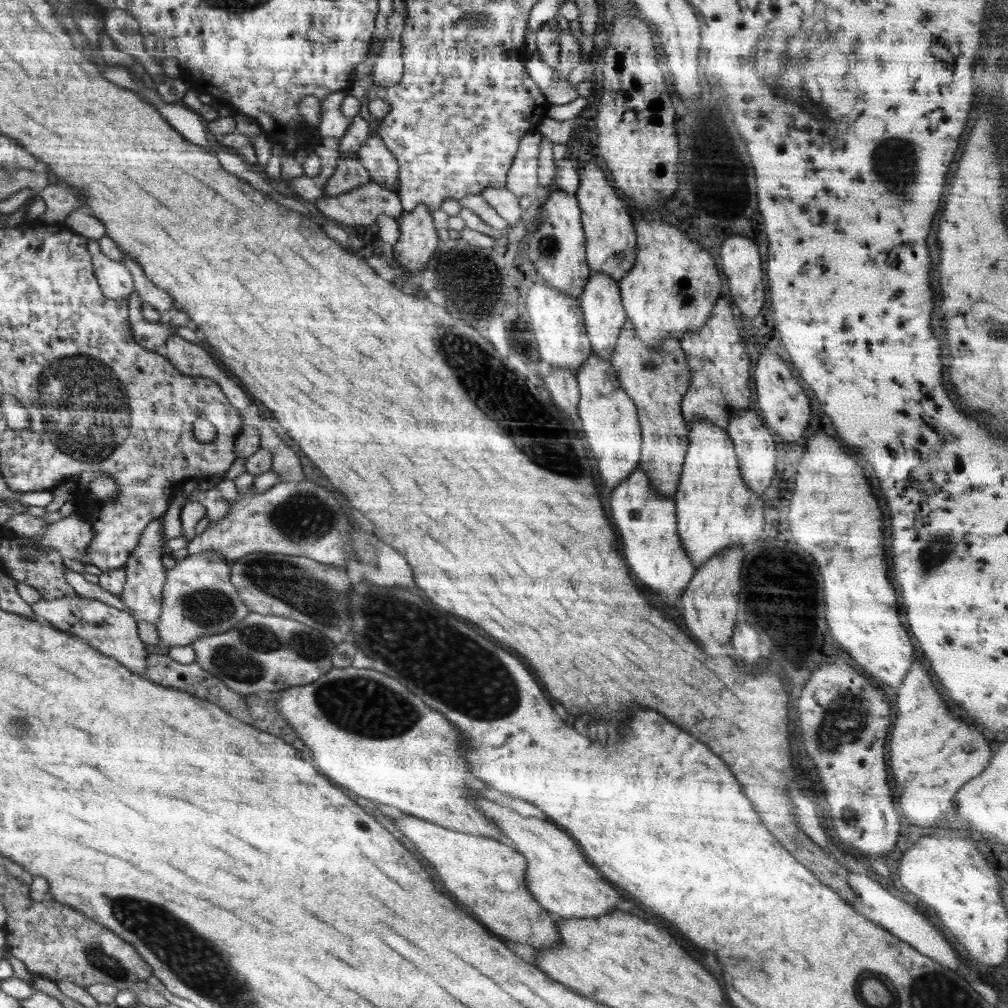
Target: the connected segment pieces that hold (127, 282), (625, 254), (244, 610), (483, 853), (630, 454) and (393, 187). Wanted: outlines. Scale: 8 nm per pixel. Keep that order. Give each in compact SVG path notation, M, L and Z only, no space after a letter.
M88 239L87 249L93 261L93 270L104 296L109 299L128 299L134 291L132 275L125 267L107 261L101 253L99 242Z
M588 162L582 170L582 178L576 192L578 207L582 211L581 222L587 239L586 264L594 273L610 276L619 283L634 266L637 253L637 234L628 215L626 204L618 190L594 162Z
M216 551L189 554L185 559L177 561L175 567L167 570L167 581L162 591L160 616L155 622L160 644L167 647L192 646L193 642L196 642L196 639L201 636L212 636L236 628L236 625L251 613L251 610L241 601L236 587L230 580L230 571L230 563Z
M416 816L396 820L396 828L416 844L430 866L436 868L450 896L476 914L490 930L536 949L552 948L561 943L556 918L536 902L526 886L526 859L511 845L486 836L456 832Z
M592 353L583 362L575 377L580 393L577 413L582 419L584 440L588 444L589 454L592 454L592 460L598 460L604 488L612 490L624 478L628 478L640 462L641 426L637 406L621 387L611 361L601 359L596 353Z
M367 90L364 92L359 114L368 122L369 128L373 130L373 135L368 137L368 140L357 150L356 157L369 172L371 181L377 182L386 190L397 194L400 191L399 164L378 134L378 127L382 121L370 114L368 93Z

